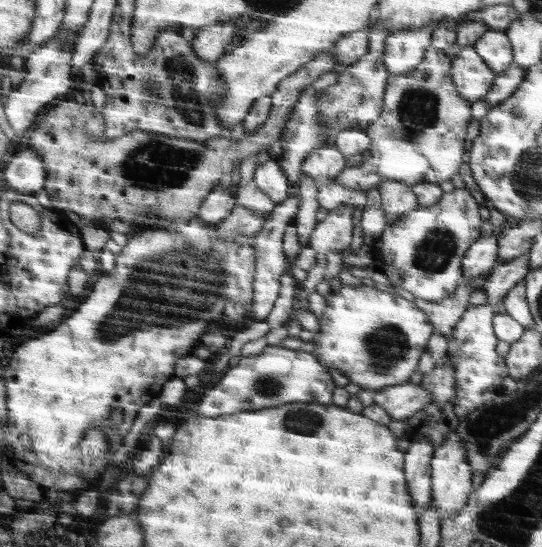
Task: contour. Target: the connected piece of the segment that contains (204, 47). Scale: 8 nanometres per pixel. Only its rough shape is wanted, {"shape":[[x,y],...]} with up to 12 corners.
{"shape":[[233,21],[197,29],[198,57],[216,63],[235,35]]}

